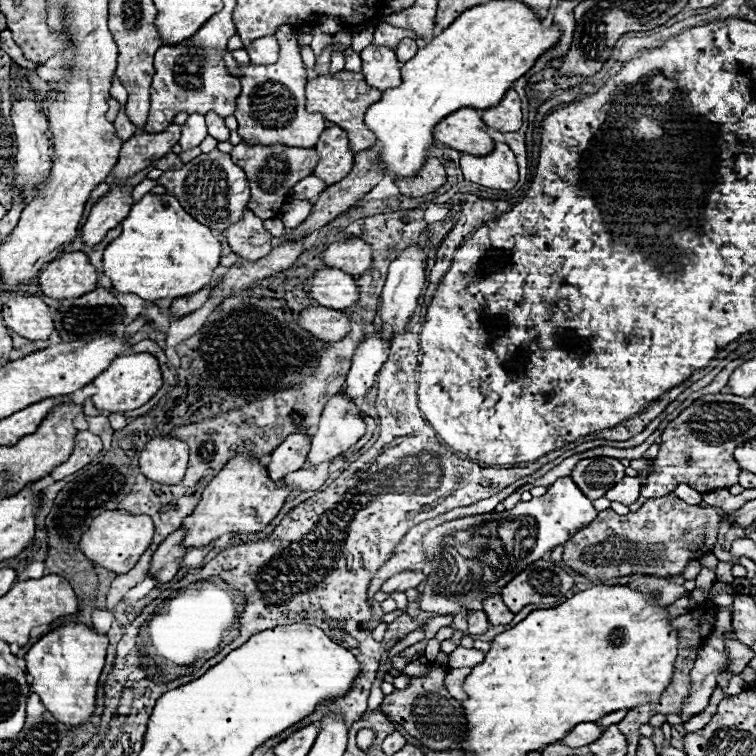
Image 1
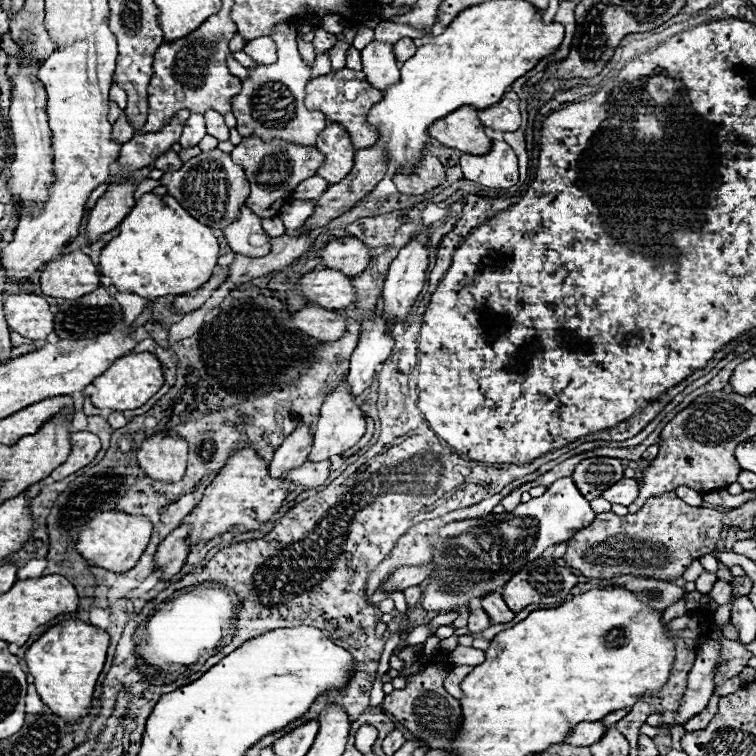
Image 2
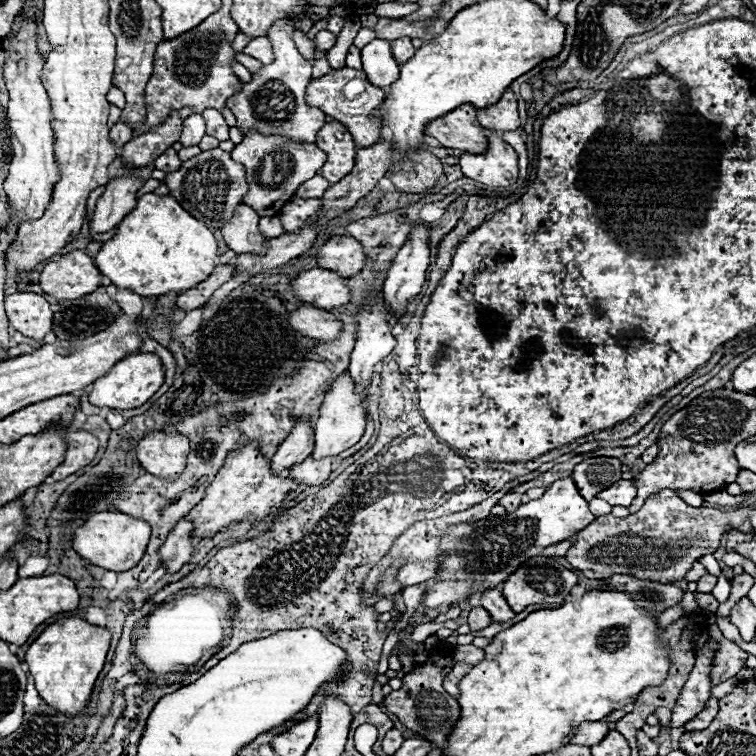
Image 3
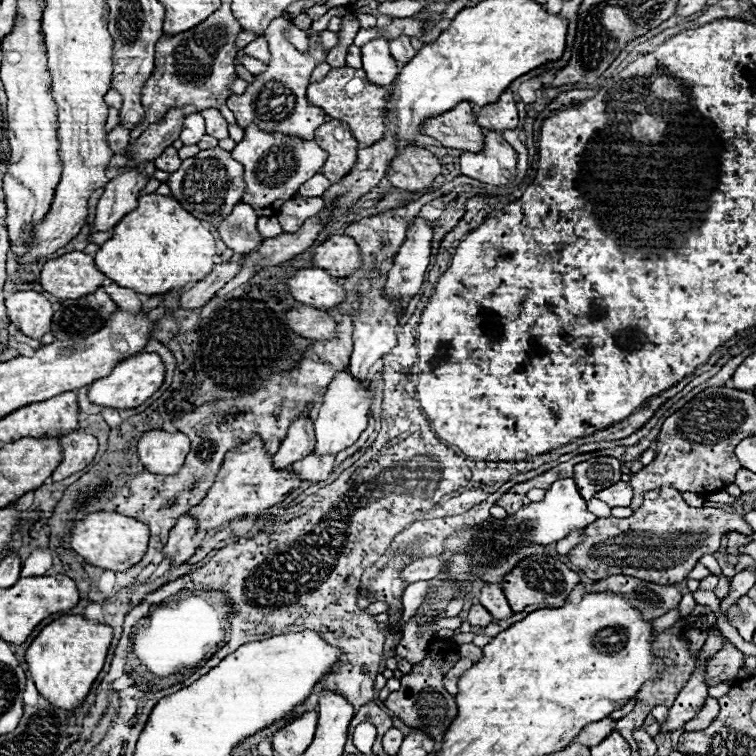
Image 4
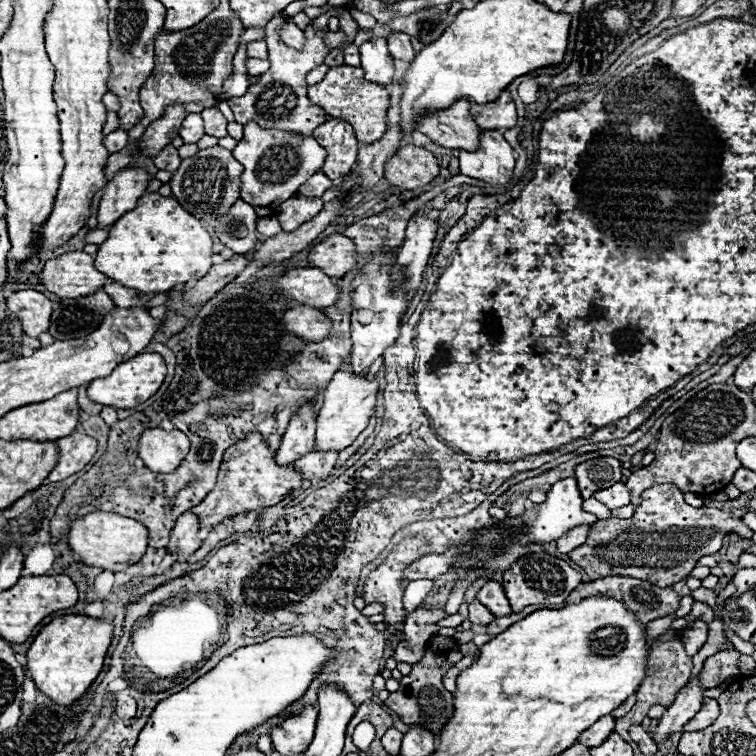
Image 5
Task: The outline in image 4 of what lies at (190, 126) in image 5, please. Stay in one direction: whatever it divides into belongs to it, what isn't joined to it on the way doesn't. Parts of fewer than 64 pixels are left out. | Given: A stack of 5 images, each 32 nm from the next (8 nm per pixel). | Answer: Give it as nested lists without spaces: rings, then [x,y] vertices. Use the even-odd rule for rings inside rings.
[[[190,114],[184,118],[184,128],[182,128],[182,136],[180,140],[190,146],[190,144],[198,144],[200,138],[204,136],[204,118],[200,114]]]

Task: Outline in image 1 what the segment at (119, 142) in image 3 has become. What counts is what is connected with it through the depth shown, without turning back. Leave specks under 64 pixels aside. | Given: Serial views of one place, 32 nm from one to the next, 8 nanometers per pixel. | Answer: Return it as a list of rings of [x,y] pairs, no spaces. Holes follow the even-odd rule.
[[[122,108],[118,118],[114,120],[114,128],[116,128],[116,134],[122,138],[122,140],[130,140],[134,134],[136,134],[136,126],[130,122],[126,110]]]

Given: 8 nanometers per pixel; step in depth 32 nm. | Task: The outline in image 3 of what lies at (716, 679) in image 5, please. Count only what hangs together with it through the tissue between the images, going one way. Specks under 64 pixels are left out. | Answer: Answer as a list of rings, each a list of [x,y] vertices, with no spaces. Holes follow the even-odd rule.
[[[717,624],[708,626],[708,633],[710,637],[720,643],[720,650],[718,650],[714,666],[712,666],[712,684],[720,684],[720,682],[736,676],[744,668],[749,654],[734,642],[723,637]]]

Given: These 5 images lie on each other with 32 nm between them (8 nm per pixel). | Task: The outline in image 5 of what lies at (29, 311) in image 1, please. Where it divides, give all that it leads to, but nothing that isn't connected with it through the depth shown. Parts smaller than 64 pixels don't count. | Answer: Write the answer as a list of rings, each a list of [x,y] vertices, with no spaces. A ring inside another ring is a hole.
[[[22,290],[14,292],[6,298],[8,312],[22,324],[22,332],[26,336],[38,338],[42,332],[48,332],[50,316],[52,316],[52,302],[36,290]]]

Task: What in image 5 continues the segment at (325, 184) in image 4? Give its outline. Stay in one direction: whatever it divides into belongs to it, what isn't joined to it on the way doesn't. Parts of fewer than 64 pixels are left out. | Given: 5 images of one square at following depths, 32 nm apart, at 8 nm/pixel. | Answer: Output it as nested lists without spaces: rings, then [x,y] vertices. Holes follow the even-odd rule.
[[[318,172],[318,174],[314,174],[314,176],[298,190],[298,194],[300,194],[300,196],[310,196],[310,198],[314,198],[314,196],[322,196],[330,186],[332,186],[332,180],[326,178],[322,172]]]

